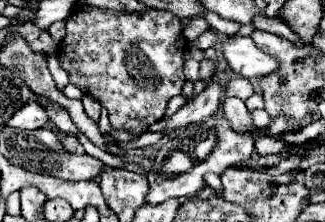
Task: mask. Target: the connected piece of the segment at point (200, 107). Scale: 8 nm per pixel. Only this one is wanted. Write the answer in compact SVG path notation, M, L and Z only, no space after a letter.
M213 80L213 84L209 88L205 88L205 92L201 92L193 102L185 104L173 116L163 116L159 122L151 124L151 128L147 128L147 130L149 132L171 134L173 130L177 130L181 126L203 122L203 120L207 120L209 116L213 116L219 110L221 94L223 94L223 88Z

